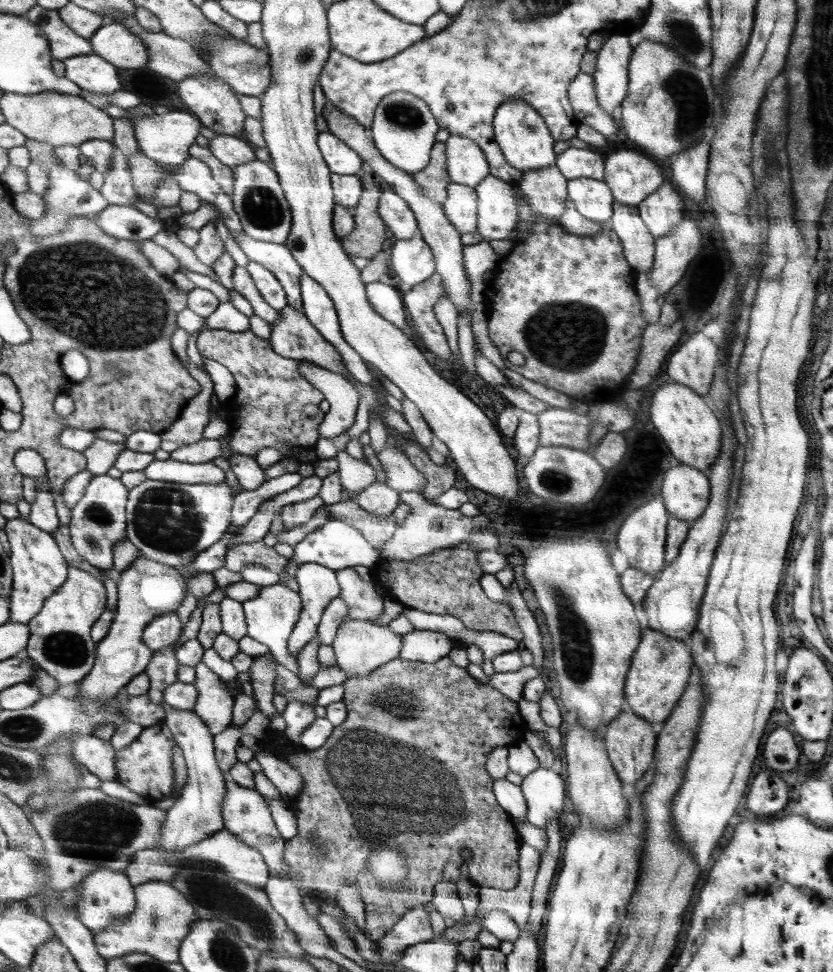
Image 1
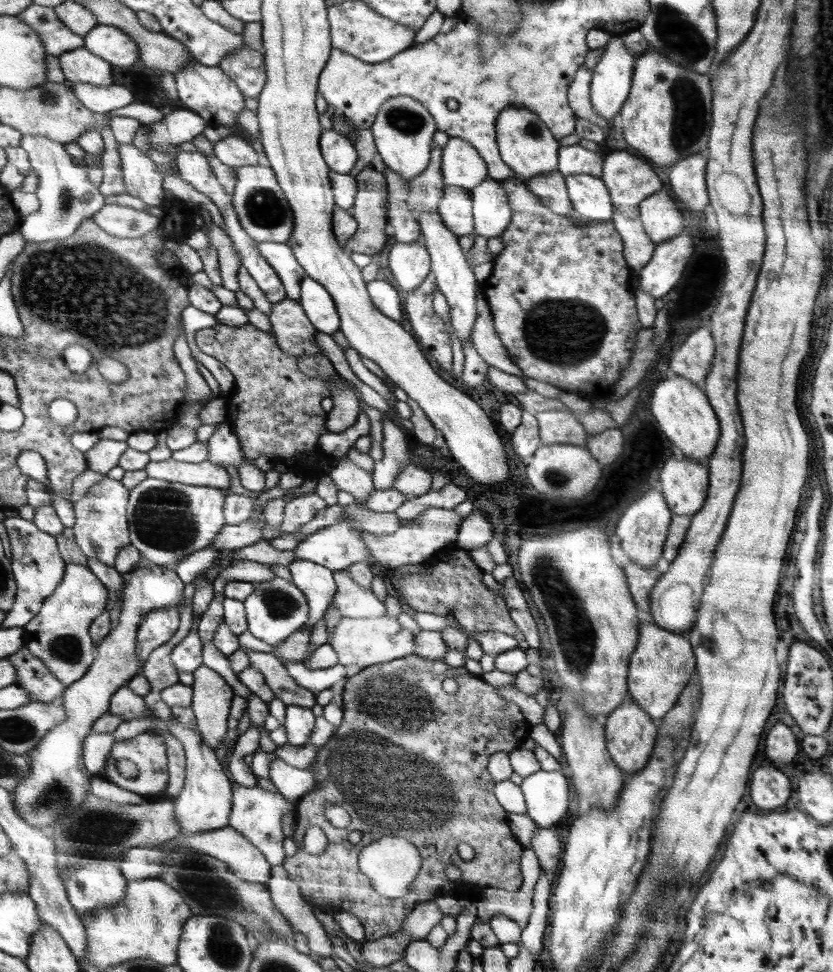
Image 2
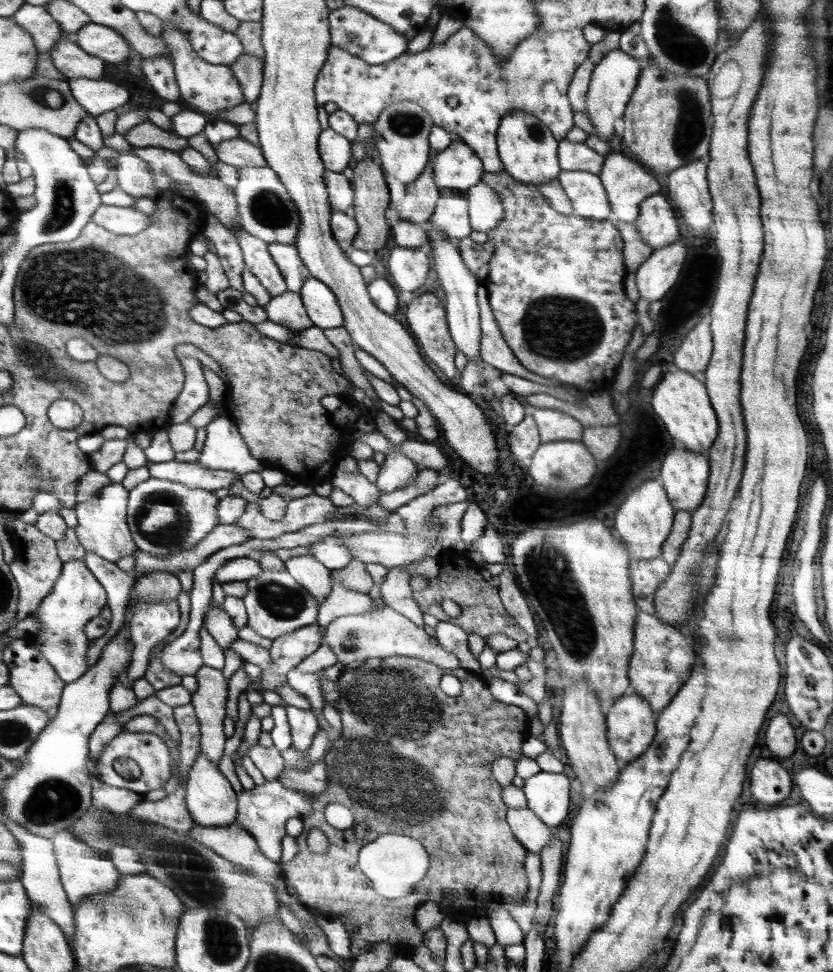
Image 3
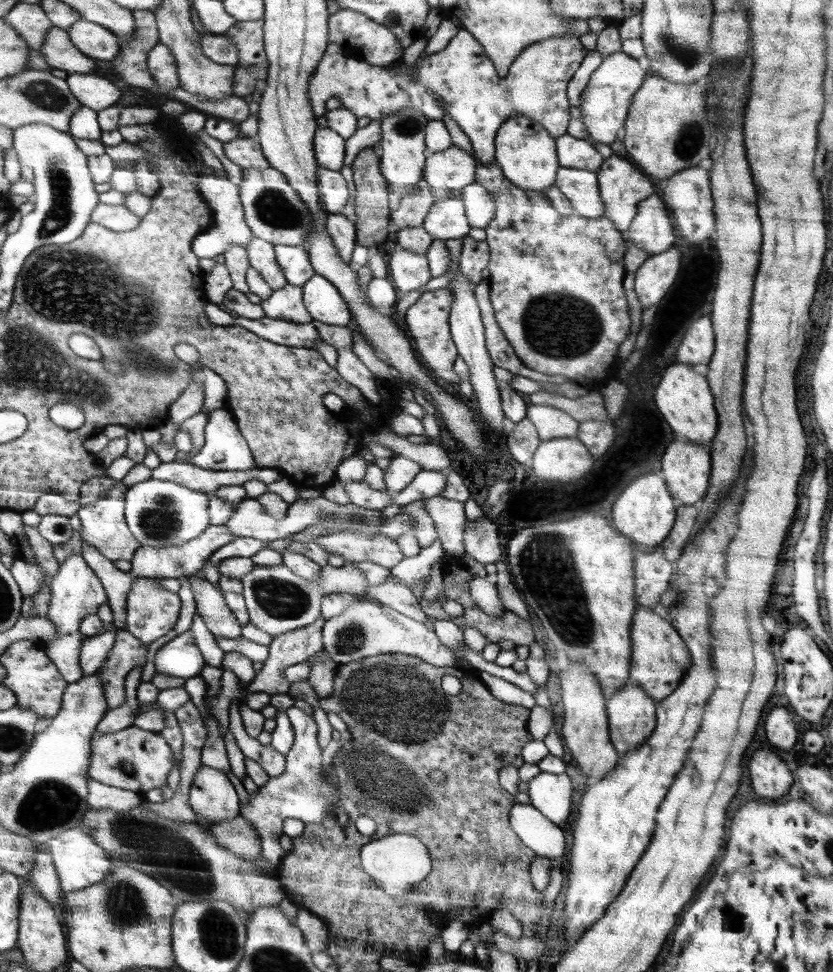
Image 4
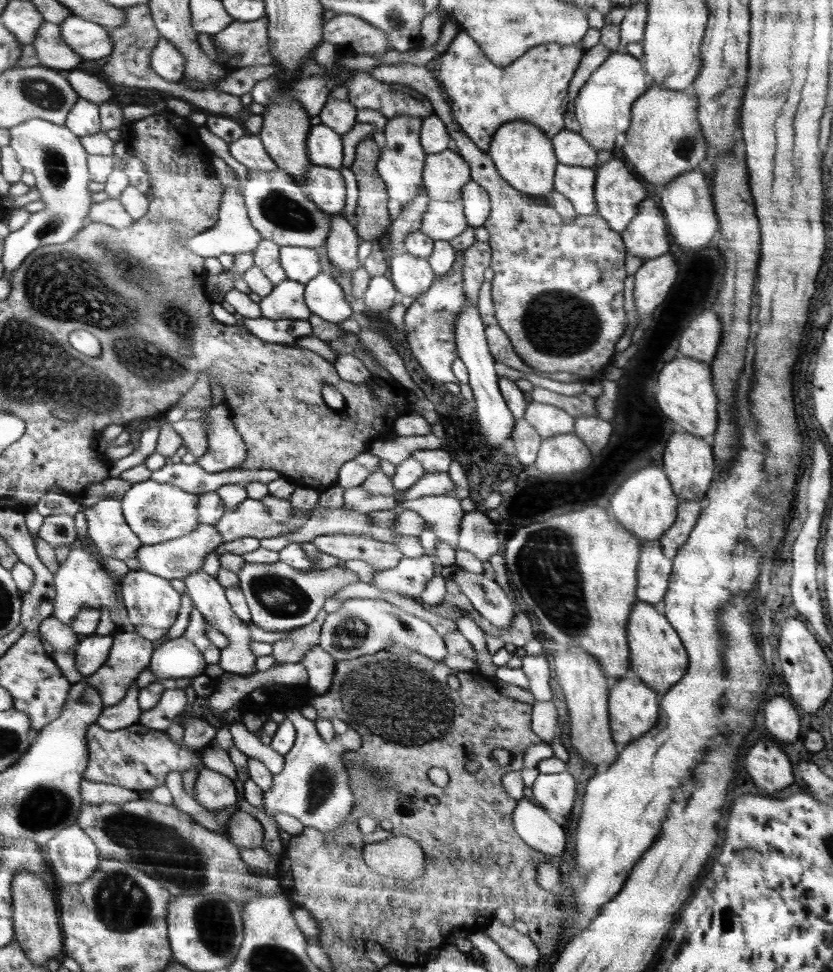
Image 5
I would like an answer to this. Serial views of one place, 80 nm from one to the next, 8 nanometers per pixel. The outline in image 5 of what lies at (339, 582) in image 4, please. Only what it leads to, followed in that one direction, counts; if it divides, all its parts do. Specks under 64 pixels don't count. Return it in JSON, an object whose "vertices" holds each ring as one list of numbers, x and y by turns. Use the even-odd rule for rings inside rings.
{"vertices":[[282,562,246,563,237,576,249,607,250,624,265,631,291,630,313,623,334,592,359,581,352,570,338,566,326,570,300,571]]}

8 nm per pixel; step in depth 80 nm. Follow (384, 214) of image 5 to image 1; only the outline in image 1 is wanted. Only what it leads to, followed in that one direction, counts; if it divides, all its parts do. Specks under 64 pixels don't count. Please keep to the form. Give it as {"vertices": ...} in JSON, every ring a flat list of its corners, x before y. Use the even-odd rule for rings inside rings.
{"vertices":[[367,169,360,176,362,195,356,205,356,214,353,216,355,227,351,234,340,238,340,244,344,252,351,257,371,259,382,252,387,226,377,211,382,196,382,189,377,181,378,176,369,173]]}

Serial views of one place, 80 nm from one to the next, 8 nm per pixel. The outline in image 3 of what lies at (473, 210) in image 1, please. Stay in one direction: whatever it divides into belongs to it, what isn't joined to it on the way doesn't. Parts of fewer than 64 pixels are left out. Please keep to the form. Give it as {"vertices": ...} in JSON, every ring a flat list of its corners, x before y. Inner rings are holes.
{"vertices":[[464,193,441,194,435,211,428,220,428,229,443,232,449,239,466,238,472,231,468,201]]}

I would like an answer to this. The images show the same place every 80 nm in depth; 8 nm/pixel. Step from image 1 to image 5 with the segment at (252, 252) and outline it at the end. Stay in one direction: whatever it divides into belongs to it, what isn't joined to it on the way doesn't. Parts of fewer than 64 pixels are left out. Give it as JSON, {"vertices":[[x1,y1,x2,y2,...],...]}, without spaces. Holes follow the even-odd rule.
{"vertices":[[281,246,279,261,288,279,306,284,321,271,317,249,301,246]]}

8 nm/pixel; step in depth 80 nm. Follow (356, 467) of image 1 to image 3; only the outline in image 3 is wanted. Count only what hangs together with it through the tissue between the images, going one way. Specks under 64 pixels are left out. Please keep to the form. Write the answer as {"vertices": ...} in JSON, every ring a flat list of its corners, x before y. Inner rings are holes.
{"vertices":[[334,470,329,480,333,486,352,496,356,504,372,506,377,504,378,497,382,494,381,490,360,472,347,473]]}

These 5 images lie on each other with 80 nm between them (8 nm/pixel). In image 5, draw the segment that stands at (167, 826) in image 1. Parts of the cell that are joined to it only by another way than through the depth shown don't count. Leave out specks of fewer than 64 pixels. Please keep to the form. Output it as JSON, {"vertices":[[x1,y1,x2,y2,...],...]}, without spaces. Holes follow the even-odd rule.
{"vertices":[[204,768,199,771,191,801,210,812,224,811,237,803,234,781,225,774]]}

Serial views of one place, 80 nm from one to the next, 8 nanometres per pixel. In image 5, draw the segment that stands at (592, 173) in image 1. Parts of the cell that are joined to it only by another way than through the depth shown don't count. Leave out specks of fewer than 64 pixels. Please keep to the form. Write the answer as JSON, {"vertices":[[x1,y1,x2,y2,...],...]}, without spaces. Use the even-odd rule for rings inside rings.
{"vertices":[[564,129,551,138,557,161,560,164,594,168,597,163,597,150,584,140,578,132]]}

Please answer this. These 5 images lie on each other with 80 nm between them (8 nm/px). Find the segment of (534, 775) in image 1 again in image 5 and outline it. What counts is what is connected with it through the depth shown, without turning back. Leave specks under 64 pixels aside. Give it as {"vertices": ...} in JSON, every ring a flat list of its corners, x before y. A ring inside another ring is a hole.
{"vertices":[[565,770,558,774,542,774,532,783,533,801,547,813,568,816,576,798,576,780]]}

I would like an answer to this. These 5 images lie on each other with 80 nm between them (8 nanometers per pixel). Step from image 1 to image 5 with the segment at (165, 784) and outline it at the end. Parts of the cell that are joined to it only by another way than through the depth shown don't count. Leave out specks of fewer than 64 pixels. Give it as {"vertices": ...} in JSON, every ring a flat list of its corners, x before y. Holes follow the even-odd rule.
{"vertices":[[139,721,114,731,92,723,88,728,88,749,89,762,84,774,86,780,137,792,151,791,164,785,167,774,174,770,183,773,192,766,199,770,205,768,203,748,192,755,182,740,171,740,165,731,150,729]]}

